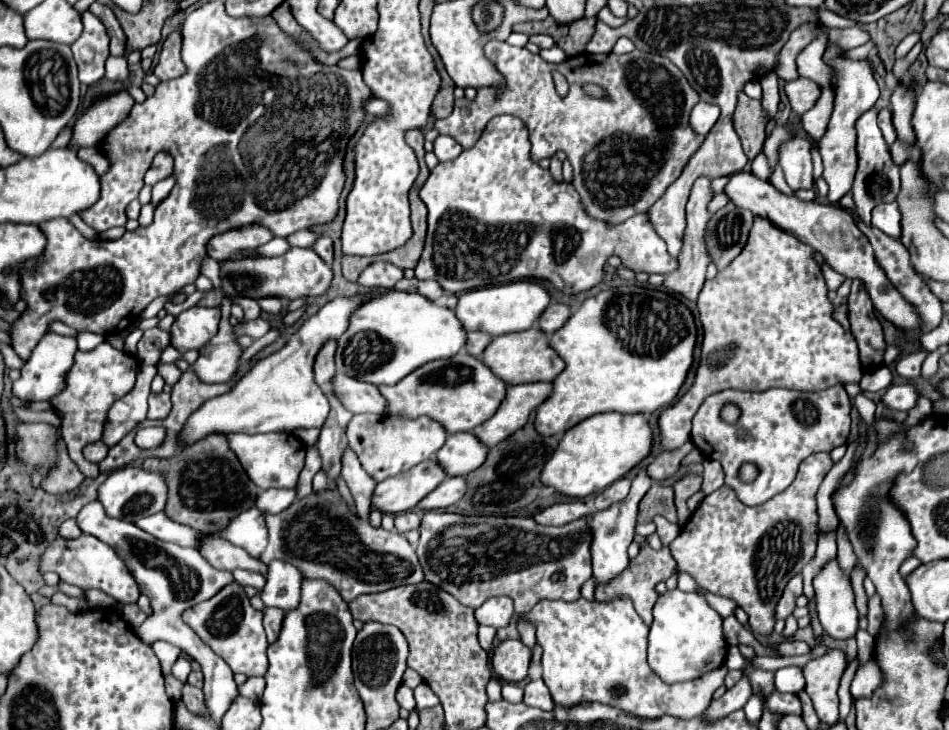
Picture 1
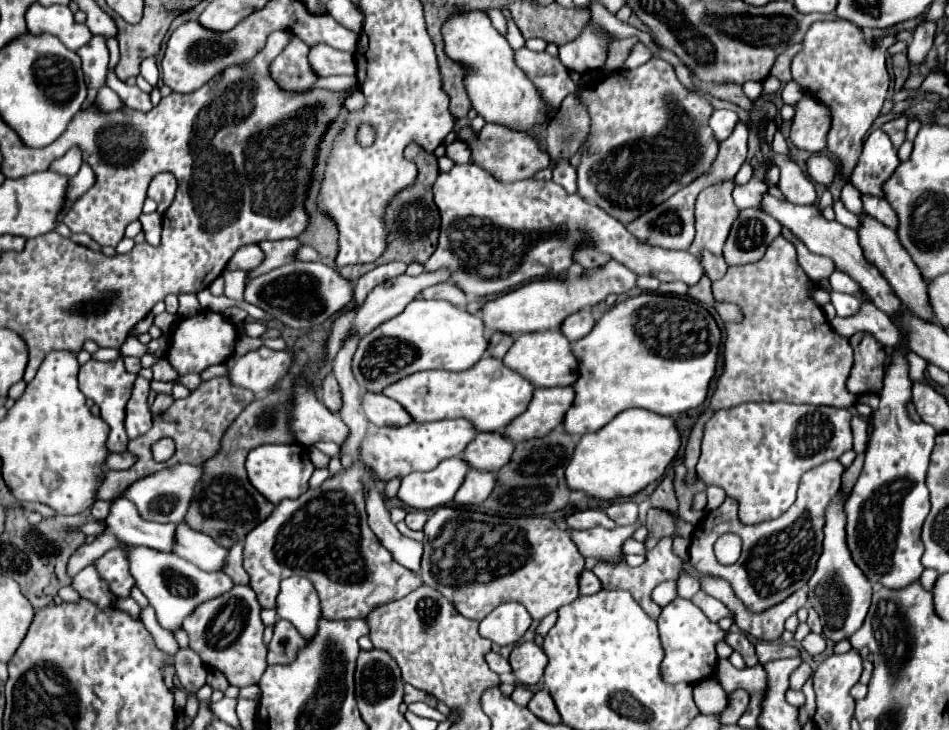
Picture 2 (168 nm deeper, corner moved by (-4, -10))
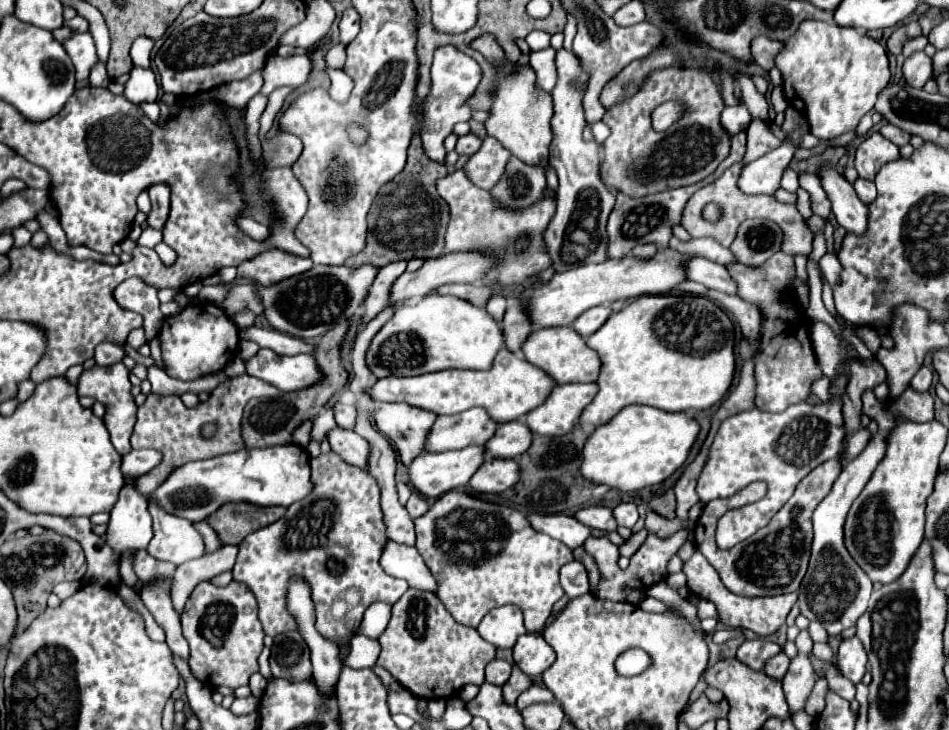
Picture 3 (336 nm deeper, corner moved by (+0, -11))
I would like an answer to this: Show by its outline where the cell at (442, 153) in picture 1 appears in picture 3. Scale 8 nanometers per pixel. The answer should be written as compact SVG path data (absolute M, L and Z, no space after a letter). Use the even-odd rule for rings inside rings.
M467 133L467 135L459 137L459 141L457 141L457 153L459 153L459 155L473 155L473 153L479 151L481 143L483 143L483 141L481 141L477 135Z

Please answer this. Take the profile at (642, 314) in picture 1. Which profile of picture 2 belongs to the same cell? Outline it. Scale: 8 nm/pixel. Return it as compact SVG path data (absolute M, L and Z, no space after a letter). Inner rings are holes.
M639 294L613 304L597 322L595 328L573 344L573 354L579 360L579 378L573 384L575 400L563 416L563 432L583 436L597 432L627 408L643 408L661 416L677 416L705 402L709 382L715 374L721 330L711 312L687 296L671 294Z

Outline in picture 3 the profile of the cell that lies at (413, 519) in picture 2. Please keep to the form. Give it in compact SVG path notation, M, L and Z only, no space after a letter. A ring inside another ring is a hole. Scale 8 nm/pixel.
M413 491L405 507L407 507L407 511L409 511L411 519L413 519L413 517L419 517L419 515L423 515L423 513L429 509L429 499L425 499L421 493Z

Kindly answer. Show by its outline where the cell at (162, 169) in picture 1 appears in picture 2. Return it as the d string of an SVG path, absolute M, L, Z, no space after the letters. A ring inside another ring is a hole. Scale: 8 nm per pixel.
M161 172L151 180L147 196L159 204L159 208L157 208L159 214L163 214L171 206L173 198L175 198L175 188L177 188L177 180L171 172Z

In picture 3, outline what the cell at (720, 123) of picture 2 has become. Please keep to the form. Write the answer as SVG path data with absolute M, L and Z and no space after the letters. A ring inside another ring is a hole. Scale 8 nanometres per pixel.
M735 105L735 107L725 107L723 113L721 113L721 121L723 121L723 127L727 129L727 133L739 133L739 131L745 131L751 123L751 113L747 111L745 105Z

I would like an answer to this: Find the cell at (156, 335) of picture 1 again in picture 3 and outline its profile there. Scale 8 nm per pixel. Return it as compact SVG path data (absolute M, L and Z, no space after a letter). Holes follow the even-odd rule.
M109 341L99 344L94 353L94 360L97 365L113 365L113 363L119 363L123 357L125 357L123 349Z

